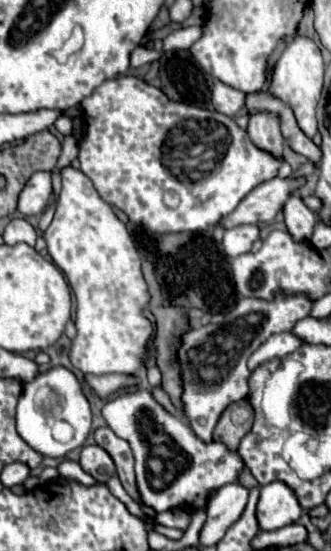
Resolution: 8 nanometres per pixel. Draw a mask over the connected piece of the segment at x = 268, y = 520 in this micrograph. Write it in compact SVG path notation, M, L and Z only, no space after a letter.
M280 481L264 485L256 507L258 525L262 531L276 531L300 519L302 507L298 505L292 489Z

